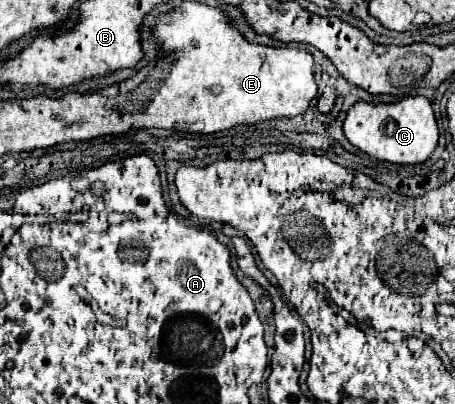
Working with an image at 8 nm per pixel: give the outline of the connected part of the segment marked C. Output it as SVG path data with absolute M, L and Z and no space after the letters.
M407 96L395 104L373 104L357 102L347 112L343 122L343 132L347 140L361 152L385 160L391 164L419 164L425 162L437 146L439 130L437 120L431 108L431 102L425 96Z

